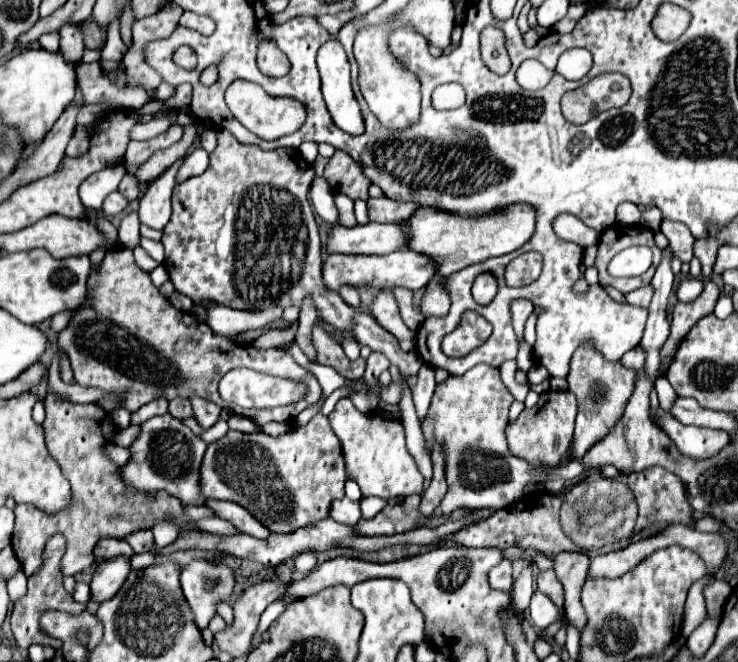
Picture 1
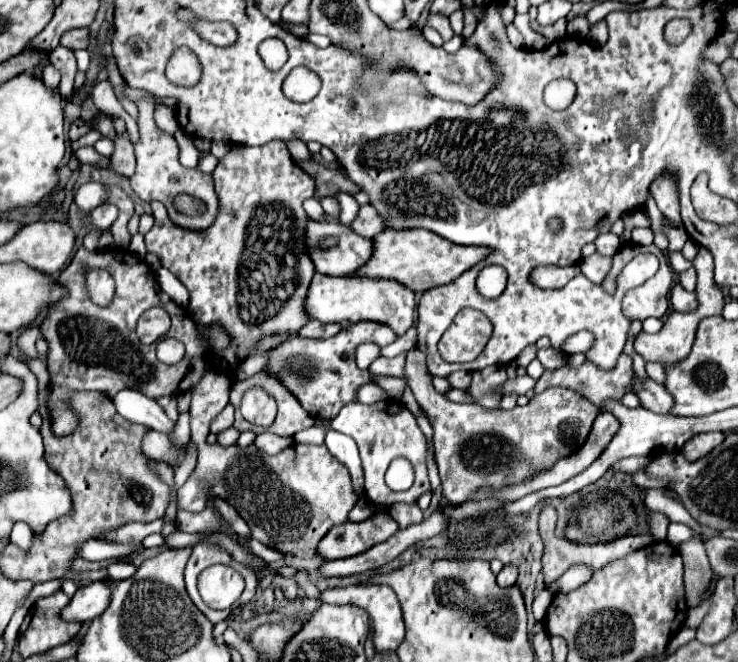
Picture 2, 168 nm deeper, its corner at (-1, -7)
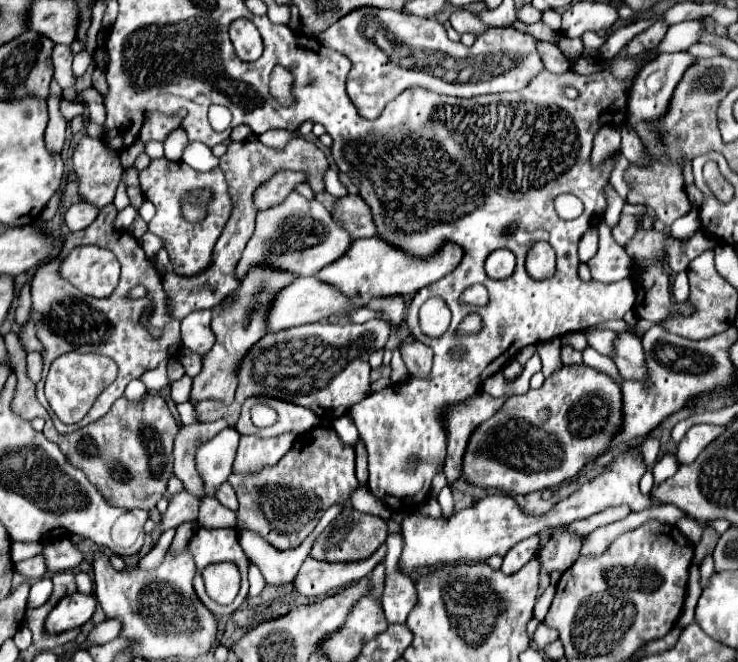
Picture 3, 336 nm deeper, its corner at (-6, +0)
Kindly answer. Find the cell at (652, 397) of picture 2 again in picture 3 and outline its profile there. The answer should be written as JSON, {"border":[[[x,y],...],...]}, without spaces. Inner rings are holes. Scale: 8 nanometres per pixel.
{"border":[[[617,332],[615,338],[615,354],[611,356],[619,374],[629,380],[645,380],[647,366],[643,356],[641,338],[633,332]]]}

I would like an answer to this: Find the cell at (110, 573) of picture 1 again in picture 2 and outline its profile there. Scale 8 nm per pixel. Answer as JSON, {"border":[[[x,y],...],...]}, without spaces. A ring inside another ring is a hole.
{"border":[[[108,579],[92,581],[90,585],[80,587],[76,591],[70,605],[62,611],[62,617],[66,621],[80,621],[80,623],[92,621],[94,617],[102,615],[110,605],[110,593],[112,593],[112,583]]]}

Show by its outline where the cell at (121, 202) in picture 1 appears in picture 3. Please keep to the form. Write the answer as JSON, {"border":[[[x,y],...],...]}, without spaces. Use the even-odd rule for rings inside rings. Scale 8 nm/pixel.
{"border":[[[77,202],[65,210],[63,222],[69,228],[69,232],[77,232],[77,230],[83,230],[85,226],[89,226],[97,218],[97,212],[99,210],[95,206],[87,204],[87,202]]]}

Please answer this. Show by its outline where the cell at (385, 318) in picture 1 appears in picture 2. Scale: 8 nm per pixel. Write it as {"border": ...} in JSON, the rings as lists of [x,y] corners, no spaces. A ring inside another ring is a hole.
{"border":[[[376,321],[350,323],[346,329],[330,339],[290,337],[280,347],[268,353],[270,363],[266,371],[278,375],[278,379],[296,395],[296,399],[312,417],[334,419],[346,403],[354,401],[356,387],[370,381],[370,375],[358,375],[358,367],[354,363],[356,345],[372,341],[382,347],[394,343],[396,339],[398,335],[388,325],[378,325]]]}

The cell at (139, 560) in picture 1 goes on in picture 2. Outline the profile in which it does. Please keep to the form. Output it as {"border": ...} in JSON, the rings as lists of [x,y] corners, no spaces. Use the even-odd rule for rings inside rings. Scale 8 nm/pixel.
{"border":[[[114,563],[108,567],[108,575],[114,581],[122,581],[122,579],[130,579],[136,573],[136,567],[132,563]]]}

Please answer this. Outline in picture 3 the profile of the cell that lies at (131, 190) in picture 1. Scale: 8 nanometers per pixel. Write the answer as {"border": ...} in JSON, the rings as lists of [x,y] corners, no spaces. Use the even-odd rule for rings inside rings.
{"border":[[[83,136],[73,152],[73,172],[79,178],[81,200],[103,208],[115,198],[123,166],[99,138]]]}

